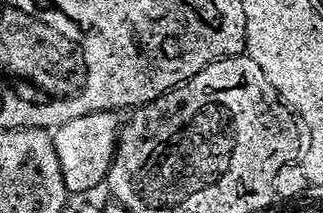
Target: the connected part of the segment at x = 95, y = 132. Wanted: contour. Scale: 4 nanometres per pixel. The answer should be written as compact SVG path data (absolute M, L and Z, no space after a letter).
M100 110L87 116L75 116L75 120L67 120L52 131L55 156L59 156L59 172L63 172L63 184L70 195L85 194L108 179L109 165L117 149L117 118L112 110Z

